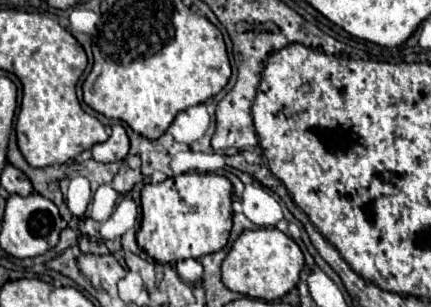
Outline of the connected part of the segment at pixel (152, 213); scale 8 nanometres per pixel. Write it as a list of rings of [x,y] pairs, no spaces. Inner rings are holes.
[[[186,172],[142,188],[142,222],[138,246],[162,264],[200,258],[226,246],[232,228],[232,182],[212,172]]]

